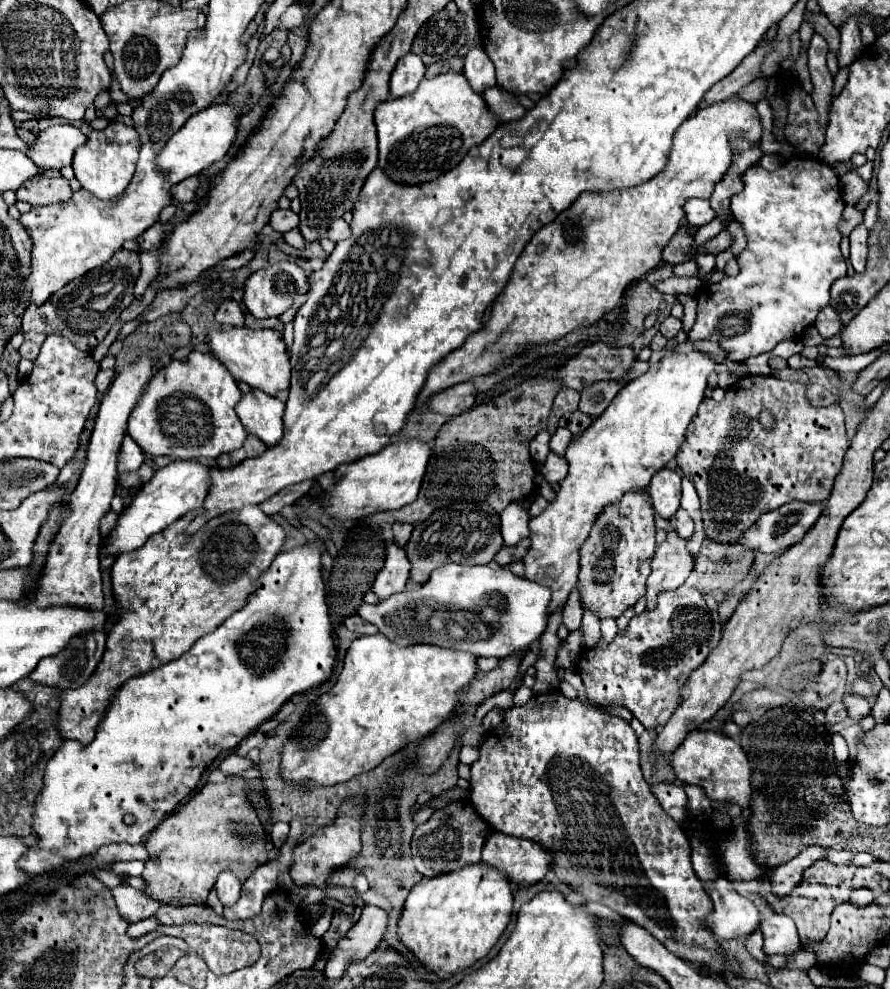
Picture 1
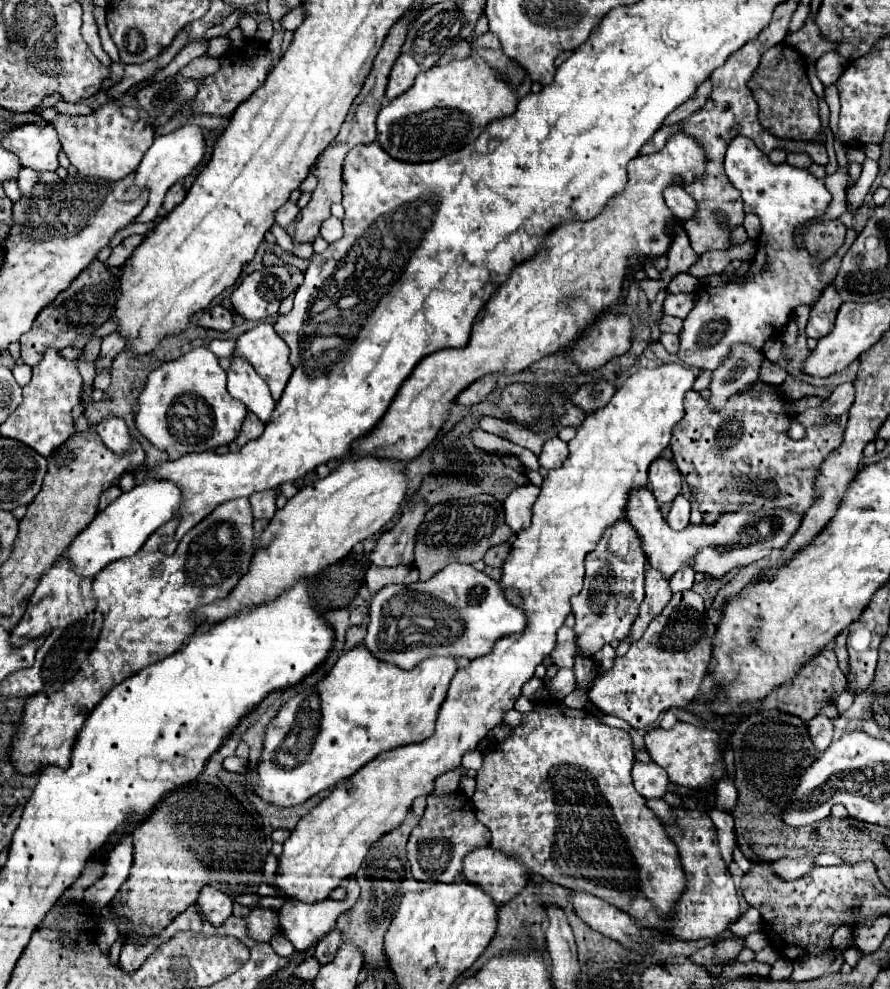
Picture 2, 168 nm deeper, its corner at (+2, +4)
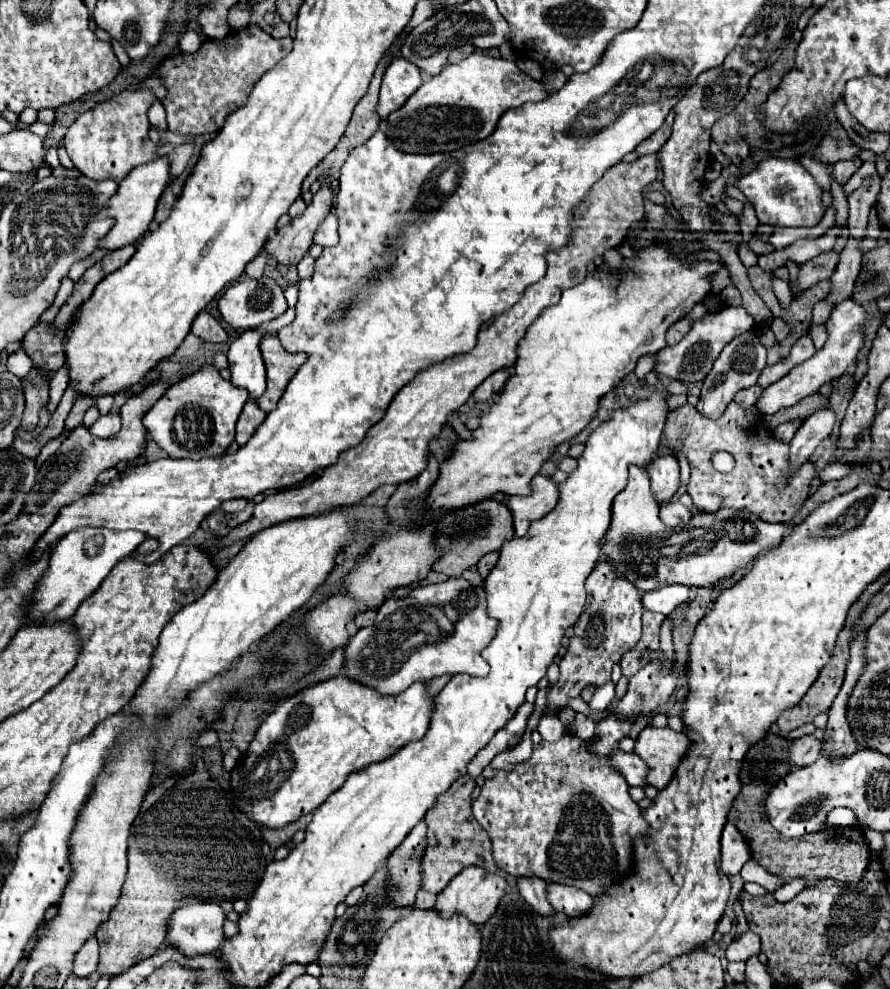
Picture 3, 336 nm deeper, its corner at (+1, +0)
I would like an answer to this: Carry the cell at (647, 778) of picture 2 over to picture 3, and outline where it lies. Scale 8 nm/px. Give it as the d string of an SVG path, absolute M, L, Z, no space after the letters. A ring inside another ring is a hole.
M616 750L612 754L612 764L622 772L622 776L630 786L638 786L638 788L648 786L648 766L638 754L626 754Z

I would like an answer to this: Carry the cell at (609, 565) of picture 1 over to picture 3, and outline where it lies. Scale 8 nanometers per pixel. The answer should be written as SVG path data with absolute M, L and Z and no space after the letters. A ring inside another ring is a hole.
M600 560L586 580L588 600L580 614L580 620L574 624L574 636L570 646L560 660L560 680L548 690L548 704L556 710L564 708L568 698L578 696L580 690L588 684L600 686L612 674L612 664L622 658L624 652L632 650L640 640L642 630L642 600L638 588L630 584L624 576L616 574L610 560Z

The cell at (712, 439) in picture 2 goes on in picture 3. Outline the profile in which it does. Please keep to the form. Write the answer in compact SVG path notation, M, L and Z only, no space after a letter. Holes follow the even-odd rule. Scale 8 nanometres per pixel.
M730 402L724 416L718 418L718 420L710 420L710 418L704 418L692 404L684 404L676 410L670 412L668 420L666 420L666 428L664 428L664 438L666 438L666 444L672 448L672 450L678 450L682 452L688 462L690 462L690 472L692 472L692 478L690 478L690 484L688 484L688 494L692 496L694 500L694 506L700 510L700 512L716 512L720 508L734 508L734 510L750 510L752 514L760 516L762 520L766 522L790 522L792 516L802 508L802 504L806 502L806 498L810 496L810 486L812 486L812 480L816 476L816 466L812 462L804 462L802 466L798 468L792 468L790 464L790 444L788 442L782 442L778 440L770 428L766 428L766 424L762 424L764 420L756 420L746 414L746 410L742 406L738 406L736 402ZM730 418L748 418L744 422L752 422L754 424L754 432L752 428L742 428L738 424L730 424ZM718 450L726 450L734 456L736 460L736 466L732 472L728 474L722 474L722 472L716 472L712 468L712 454L718 452Z

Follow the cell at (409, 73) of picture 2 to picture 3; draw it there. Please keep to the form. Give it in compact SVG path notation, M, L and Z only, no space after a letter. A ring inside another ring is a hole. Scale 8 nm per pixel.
M394 58L380 86L380 102L378 102L380 118L386 118L390 112L400 108L408 100L408 96L418 90L420 84L422 76L418 66L410 64L404 58Z

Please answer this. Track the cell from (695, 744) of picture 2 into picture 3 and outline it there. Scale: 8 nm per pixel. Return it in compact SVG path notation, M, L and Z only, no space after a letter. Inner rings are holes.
M646 726L636 738L634 752L642 760L646 760L650 768L648 784L662 790L674 778L678 764L684 760L690 748L692 742L688 736L684 736L684 732L674 732L670 726L666 728Z

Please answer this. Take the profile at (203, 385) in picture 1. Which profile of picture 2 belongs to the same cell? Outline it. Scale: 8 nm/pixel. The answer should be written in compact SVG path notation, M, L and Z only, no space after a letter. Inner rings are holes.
M193 348L181 358L167 362L149 374L147 386L139 396L139 414L135 418L137 428L153 446L161 450L175 448L179 454L205 452L205 450L213 450L217 446L229 444L233 438L237 438L243 418L247 416L247 408L243 402L237 402L229 396L225 384L227 384L227 374L219 366L217 356L207 348Z

